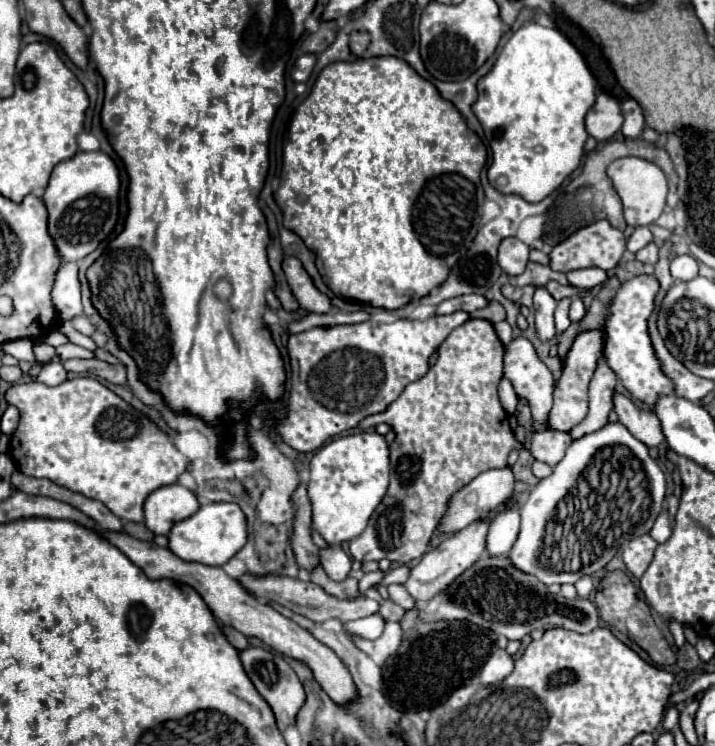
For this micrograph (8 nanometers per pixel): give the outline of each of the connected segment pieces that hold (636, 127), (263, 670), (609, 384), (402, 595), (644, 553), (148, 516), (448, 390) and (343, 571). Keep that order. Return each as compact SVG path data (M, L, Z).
M629 96L629 98L625 98L621 102L621 110L623 110L623 118L625 118L623 128L621 128L623 136L627 136L627 138L639 138L641 132L643 132L643 128L645 128L643 110L641 110L639 102Z
M247 646L245 650L239 650L239 658L241 658L241 664L243 664L247 676L251 678L253 686L265 698L265 702L271 706L279 730L283 730L289 724L295 724L295 714L305 702L305 690L297 678L297 674L293 672L293 668L285 662L285 658L279 652L259 648L259 646Z
M601 356L597 360L597 368L589 384L589 414L581 424L577 424L569 432L571 438L581 438L607 424L607 416L613 408L615 382L617 382L617 376L613 376L613 370L609 368L609 364L605 364L605 356Z
M391 584L391 586L387 586L387 590L389 590L389 600L393 600L399 606L403 606L405 610L409 610L409 608L415 606L415 600L409 596L409 592L403 586Z
M643 534L643 536L637 536L633 538L625 548L623 548L623 562L627 566L627 570L635 576L635 578L641 578L643 572L647 570L649 562L653 560L653 552L657 548L657 542L649 536L649 534Z
M169 484L153 490L145 504L145 526L153 534L167 534L171 526L179 520L189 518L199 510L199 502L191 490L181 484Z
M467 320L443 340L443 344L437 350L437 362L429 368L429 372L423 378L407 384L401 396L393 404L389 404L385 412L367 416L359 424L359 428L363 428L363 424L385 422L395 432L395 440L393 444L389 444L389 490L377 506L377 510L371 514L365 532L351 540L349 550L353 560L367 562L387 558L391 562L405 564L415 558L421 558L427 552L431 534L437 528L437 520L441 520L441 516L445 516L445 508L449 508L449 496L453 496L453 492L459 492L481 472L507 466L507 454L517 446L517 440L513 438L509 414L505 412L497 396L497 384L501 376L503 344L495 334L493 324L489 320Z
M333 546L333 548L325 548L321 550L321 566L327 572L327 576L331 580L345 580L349 576L351 570L351 560L349 556L341 550L341 546Z

